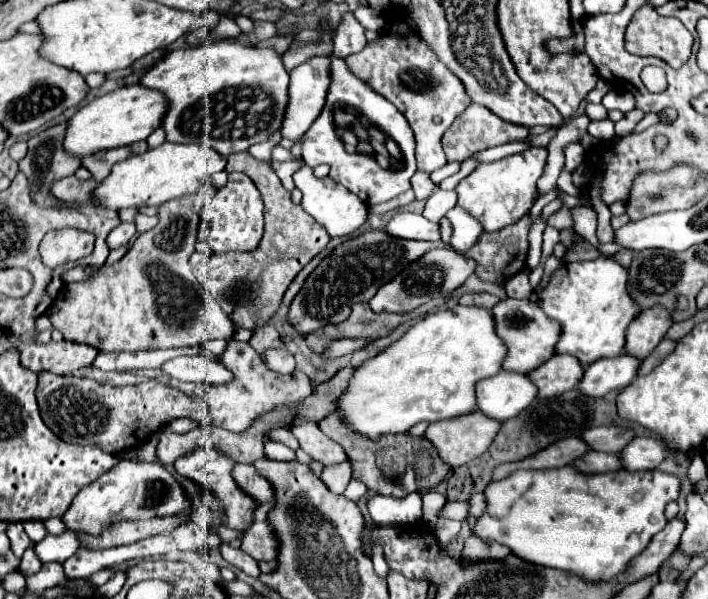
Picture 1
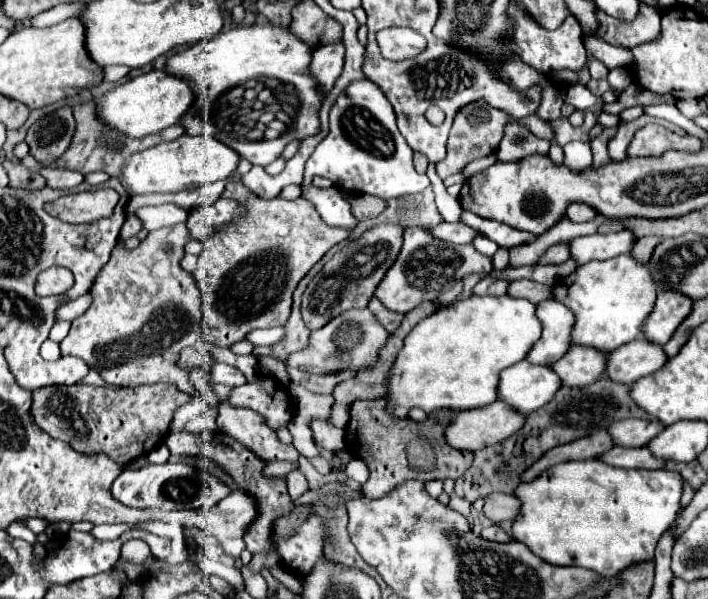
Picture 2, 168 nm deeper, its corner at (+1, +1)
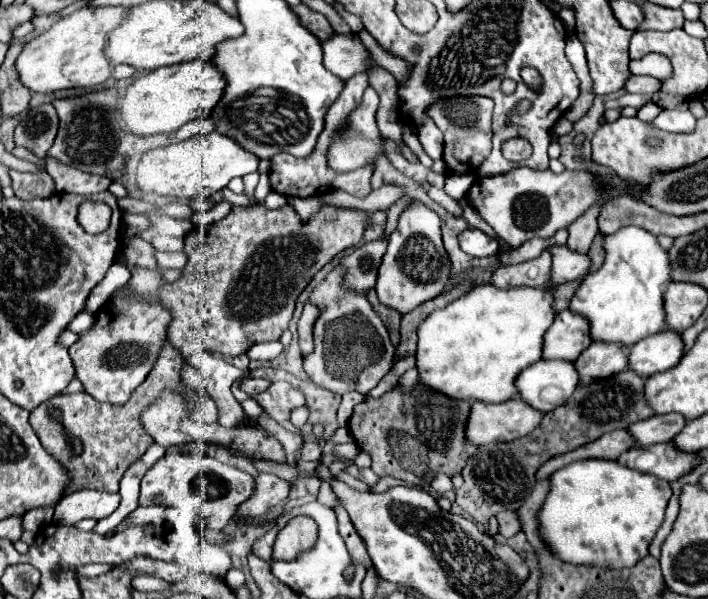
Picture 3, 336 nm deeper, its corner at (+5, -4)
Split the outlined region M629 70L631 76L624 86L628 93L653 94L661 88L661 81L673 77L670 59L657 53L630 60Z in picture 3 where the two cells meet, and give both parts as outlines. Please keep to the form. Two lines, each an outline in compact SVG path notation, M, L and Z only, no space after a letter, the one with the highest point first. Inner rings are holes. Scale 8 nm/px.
M657 53L646 54L638 60L630 60L629 70L631 75L653 76L661 81L673 77L670 59Z
M631 75L624 86L628 93L653 94L661 88L661 80L647 75Z

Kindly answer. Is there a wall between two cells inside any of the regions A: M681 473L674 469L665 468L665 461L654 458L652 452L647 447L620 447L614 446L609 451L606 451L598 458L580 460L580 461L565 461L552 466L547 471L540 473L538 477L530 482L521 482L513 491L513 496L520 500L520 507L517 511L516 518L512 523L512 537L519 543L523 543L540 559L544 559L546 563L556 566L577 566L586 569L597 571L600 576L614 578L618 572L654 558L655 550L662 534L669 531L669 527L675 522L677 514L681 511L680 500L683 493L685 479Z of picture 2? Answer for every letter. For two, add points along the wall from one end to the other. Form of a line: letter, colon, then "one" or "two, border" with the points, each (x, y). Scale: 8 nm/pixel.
A: two, border (597, 459), (622, 468), (664, 468)

